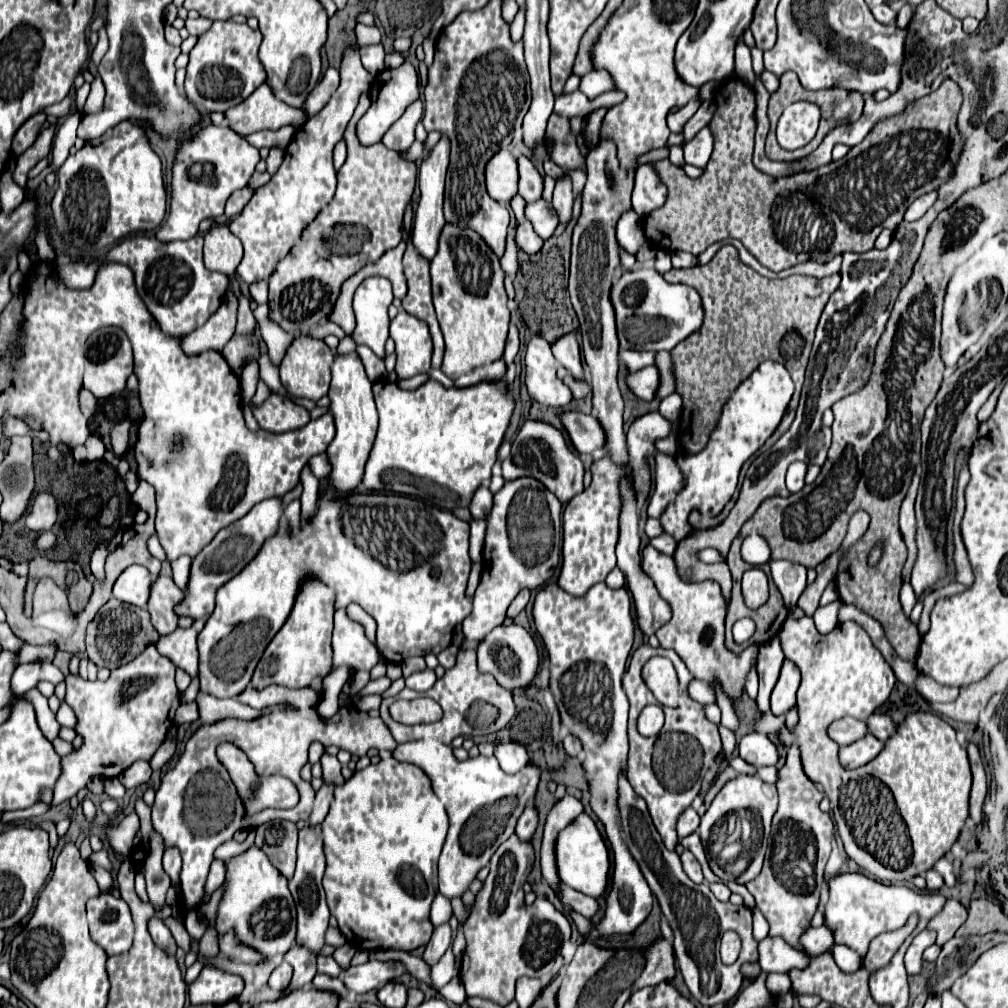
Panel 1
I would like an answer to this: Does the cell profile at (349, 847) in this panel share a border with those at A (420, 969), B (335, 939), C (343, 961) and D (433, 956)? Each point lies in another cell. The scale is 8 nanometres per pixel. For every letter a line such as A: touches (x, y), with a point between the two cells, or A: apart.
A: touches (390, 948)
B: touches (342, 933)
C: touches (352, 945)
D: touches (430, 937)

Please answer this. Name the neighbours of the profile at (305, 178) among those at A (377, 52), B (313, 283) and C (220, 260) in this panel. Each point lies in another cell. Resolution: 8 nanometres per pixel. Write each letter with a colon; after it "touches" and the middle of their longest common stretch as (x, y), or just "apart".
A: touches (362, 65)
B: touches (306, 226)
C: touches (240, 242)

